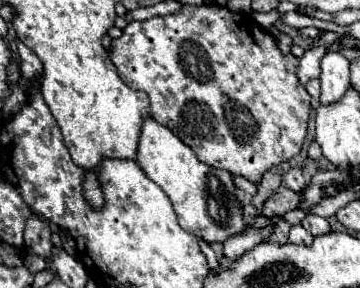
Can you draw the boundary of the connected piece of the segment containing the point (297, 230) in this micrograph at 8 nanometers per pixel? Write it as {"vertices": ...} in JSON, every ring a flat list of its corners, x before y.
{"vertices":[[296,224,296,226,292,226,288,240,290,240,292,244,304,244,304,246,308,246,308,244,312,244,314,236,312,236,308,230,304,230,300,224]]}

